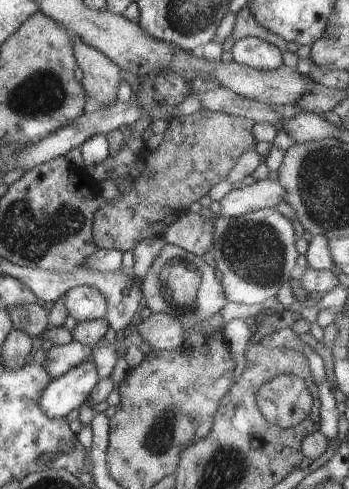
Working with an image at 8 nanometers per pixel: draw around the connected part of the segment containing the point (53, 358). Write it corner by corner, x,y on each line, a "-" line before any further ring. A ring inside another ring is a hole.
72,339
64,346
52,345
45,352
45,358
41,366
52,380
65,374
68,370
78,367
87,359
92,359
91,348

